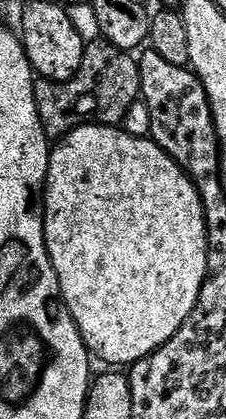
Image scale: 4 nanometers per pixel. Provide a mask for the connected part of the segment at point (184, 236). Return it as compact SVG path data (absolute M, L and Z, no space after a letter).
M80 125L78 129L70 131L66 137L60 138L59 143L52 146L49 155L49 173L45 176L45 192L43 194L43 208L45 211L45 242L47 243L47 251L49 252L49 258L53 264L53 270L55 275L59 279L59 287L61 288L61 294L65 300L65 305L71 311L71 315L75 319L77 329L81 332L81 338L85 340L85 346L89 348L90 354L94 358L97 357L101 361L106 361L106 366L109 367L130 367L136 364L137 361L143 359L145 356L149 356L155 353L157 349L163 347L168 340L170 340L179 330L183 327L183 323L187 322L187 317L191 315L192 309L195 307L197 300L200 297L200 291L204 286L205 277L208 275L208 229L205 226L205 211L204 203L201 202L200 193L196 186L193 184L193 180L177 165L175 159L171 158L157 146L156 142L150 140L148 136L132 137L129 133L124 133L124 128L115 125Z

